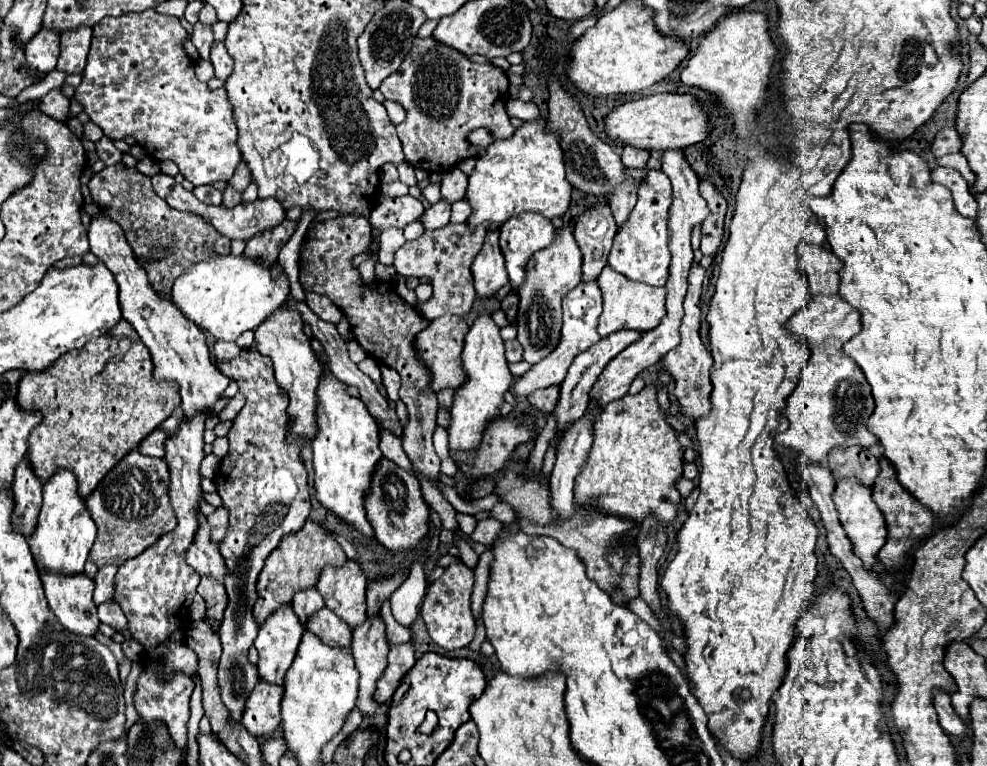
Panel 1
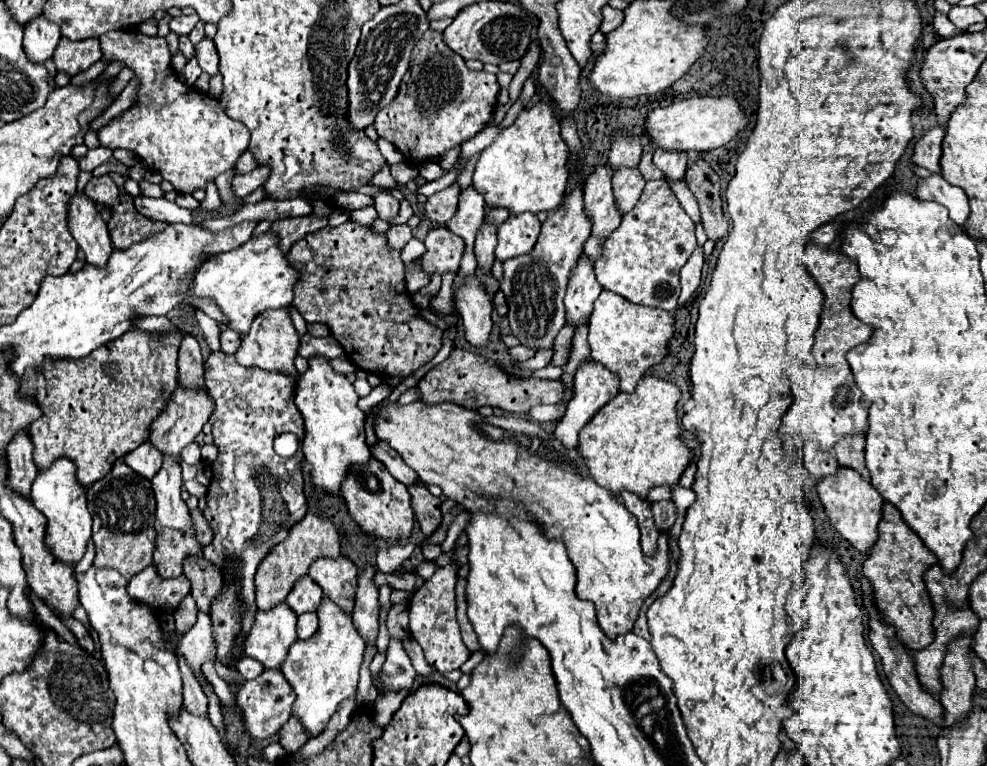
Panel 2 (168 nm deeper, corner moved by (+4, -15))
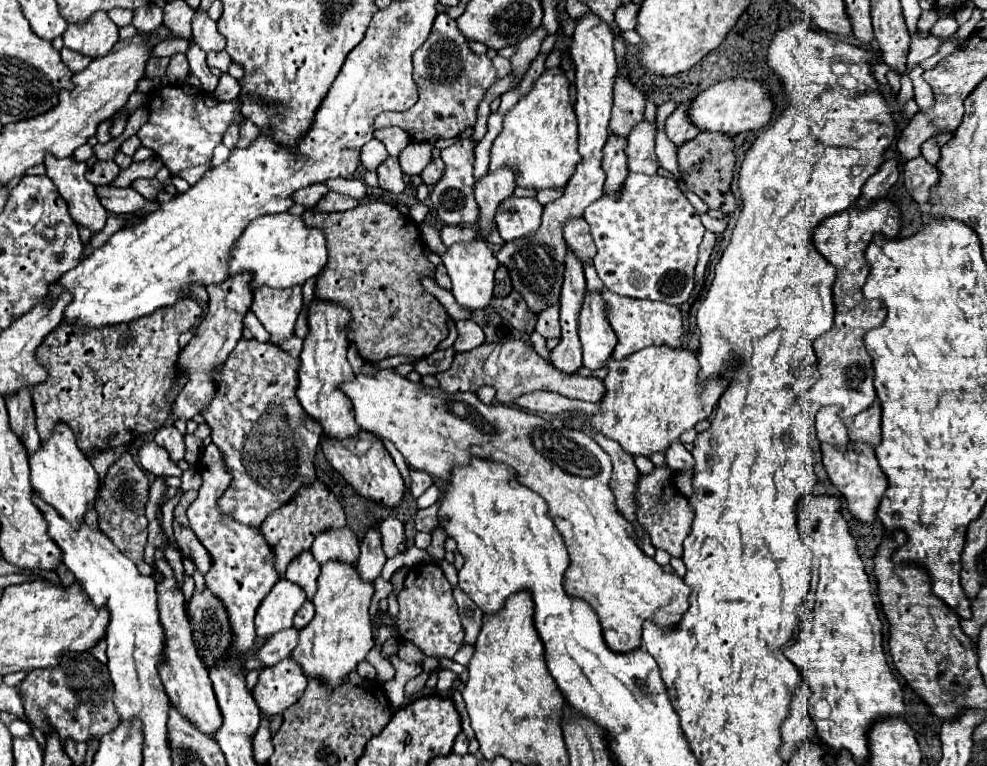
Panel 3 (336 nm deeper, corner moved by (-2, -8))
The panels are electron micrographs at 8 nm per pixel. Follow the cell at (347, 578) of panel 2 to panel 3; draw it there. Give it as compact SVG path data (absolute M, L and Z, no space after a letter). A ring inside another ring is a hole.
M350 527L342 529L326 529L318 533L318 537L312 543L314 559L324 565L330 559L340 559L344 563L356 563L358 561L358 539Z

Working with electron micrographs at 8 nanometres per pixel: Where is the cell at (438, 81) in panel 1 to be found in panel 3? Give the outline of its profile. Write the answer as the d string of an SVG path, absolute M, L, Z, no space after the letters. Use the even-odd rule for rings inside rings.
M440 13L434 21L428 41L414 53L414 81L418 85L418 101L410 111L380 113L374 127L400 127L412 141L428 141L430 137L452 139L476 123L476 109L484 91L496 81L496 71L486 55L470 51L466 37L458 33L458 25Z

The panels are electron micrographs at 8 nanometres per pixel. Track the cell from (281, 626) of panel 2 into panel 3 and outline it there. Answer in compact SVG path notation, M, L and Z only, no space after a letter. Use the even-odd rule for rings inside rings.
M280 579L266 599L260 603L256 613L256 635L270 637L278 631L290 629L296 611L306 601L306 593L288 579Z

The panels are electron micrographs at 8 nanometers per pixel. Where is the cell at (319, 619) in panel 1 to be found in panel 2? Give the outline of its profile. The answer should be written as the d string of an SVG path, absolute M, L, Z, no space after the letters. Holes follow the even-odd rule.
M304 614L304 616L298 616L296 632L298 632L298 638L300 638L300 640L312 638L312 636L316 634L316 628L318 628L318 616L316 616L316 614Z

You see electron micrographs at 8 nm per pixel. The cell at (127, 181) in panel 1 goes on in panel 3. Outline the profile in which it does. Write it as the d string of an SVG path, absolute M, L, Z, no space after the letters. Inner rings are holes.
M96 161L88 169L86 179L92 185L106 185L106 183L112 183L114 181L114 173L120 173L120 167L114 161Z

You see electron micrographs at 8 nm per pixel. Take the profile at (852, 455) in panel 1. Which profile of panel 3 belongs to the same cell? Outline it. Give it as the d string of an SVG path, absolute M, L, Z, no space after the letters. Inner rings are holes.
M880 403L870 405L866 413L858 413L858 417L854 417L854 421L848 427L850 439L876 447L880 443L880 413Z

